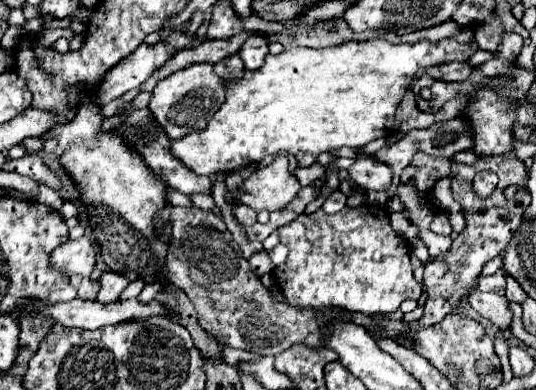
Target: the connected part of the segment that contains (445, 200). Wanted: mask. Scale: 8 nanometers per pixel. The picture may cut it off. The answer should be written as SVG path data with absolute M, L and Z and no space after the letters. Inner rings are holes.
M449 177L442 178L434 186L431 193L431 203L434 207L448 213L461 212L460 204L454 200L451 192Z

